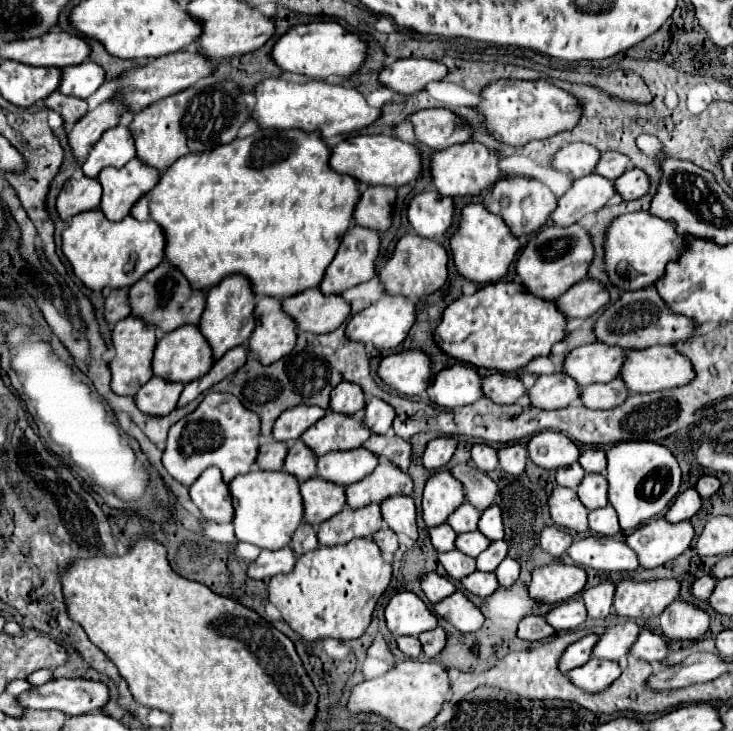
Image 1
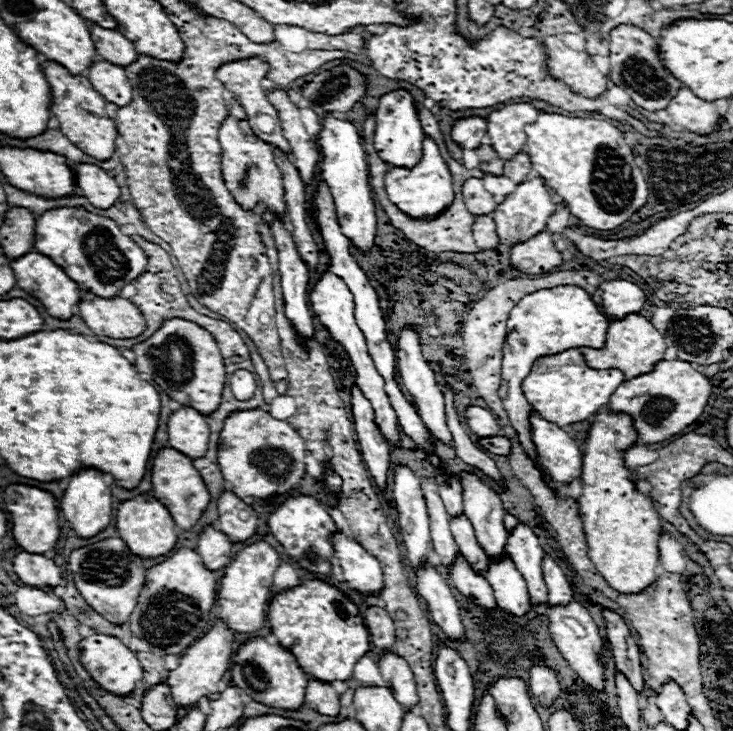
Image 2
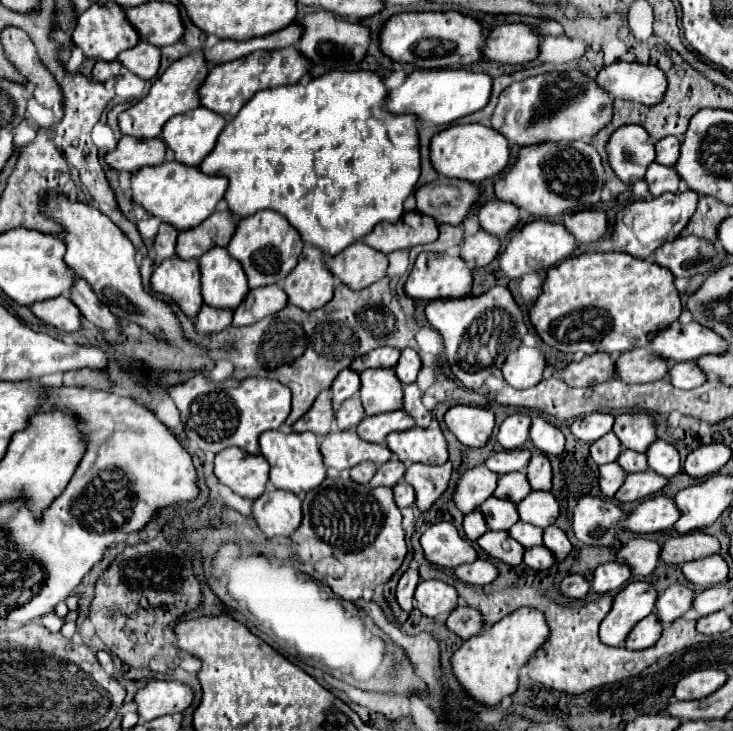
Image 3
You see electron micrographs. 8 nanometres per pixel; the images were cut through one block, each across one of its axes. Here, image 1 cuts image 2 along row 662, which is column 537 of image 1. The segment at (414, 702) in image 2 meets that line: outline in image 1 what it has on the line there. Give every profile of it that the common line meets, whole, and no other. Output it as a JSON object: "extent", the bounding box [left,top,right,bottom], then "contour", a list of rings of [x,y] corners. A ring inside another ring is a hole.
{"extent":[528,372,580,410],"contour":[[[564,372],[538,376],[536,384],[528,390],[530,404],[542,410],[560,410],[576,402],[580,394],[578,384]]]}

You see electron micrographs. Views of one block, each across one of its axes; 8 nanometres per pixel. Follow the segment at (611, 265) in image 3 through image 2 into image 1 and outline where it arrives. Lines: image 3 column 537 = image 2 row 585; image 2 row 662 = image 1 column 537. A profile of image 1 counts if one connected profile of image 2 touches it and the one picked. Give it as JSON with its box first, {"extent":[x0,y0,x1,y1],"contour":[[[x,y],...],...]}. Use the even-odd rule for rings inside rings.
{"extent":[434,282,566,372],"contour":[[[492,282],[472,296],[460,296],[444,310],[442,322],[434,330],[434,342],[446,356],[460,362],[514,372],[536,356],[548,356],[552,344],[566,336],[564,328],[566,318],[554,302],[542,302],[542,298],[528,294],[528,290],[516,282]]]}

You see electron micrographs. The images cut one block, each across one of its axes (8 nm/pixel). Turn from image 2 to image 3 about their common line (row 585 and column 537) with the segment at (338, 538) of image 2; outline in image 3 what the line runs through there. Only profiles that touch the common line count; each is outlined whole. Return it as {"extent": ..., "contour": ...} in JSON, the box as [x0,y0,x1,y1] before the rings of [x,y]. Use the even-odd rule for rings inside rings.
{"extent":[502,346,548,388],"contour":[[[520,346],[516,352],[512,352],[504,366],[502,374],[506,382],[510,382],[514,388],[532,388],[542,380],[542,374],[546,370],[548,362],[546,356],[538,348],[530,346]]]}

